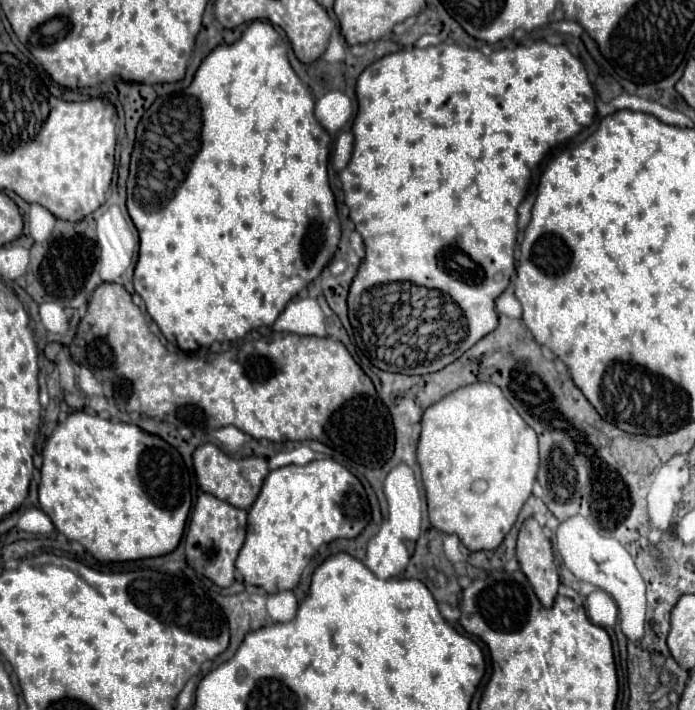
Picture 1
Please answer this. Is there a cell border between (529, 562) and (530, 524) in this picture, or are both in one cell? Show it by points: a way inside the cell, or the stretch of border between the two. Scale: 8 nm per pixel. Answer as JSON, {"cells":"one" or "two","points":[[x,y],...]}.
{"cells":"one","points":[[521,549]]}

